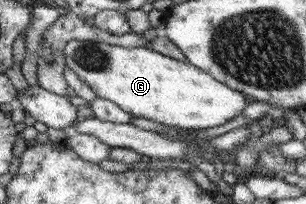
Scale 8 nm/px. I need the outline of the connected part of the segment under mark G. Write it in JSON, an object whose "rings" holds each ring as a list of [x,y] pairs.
{"rings":[[[81,39],[71,40],[63,48],[63,54],[67,67],[78,76],[80,81],[86,83],[96,96],[110,99],[136,118],[147,118],[172,127],[204,131],[212,126],[222,126],[234,116],[238,117],[238,114],[242,114],[242,110],[252,101],[243,92],[228,87],[196,65],[176,60],[150,47],[124,48],[100,41]]]}

